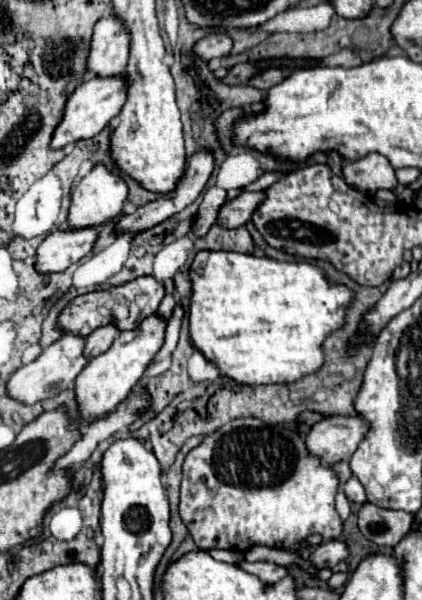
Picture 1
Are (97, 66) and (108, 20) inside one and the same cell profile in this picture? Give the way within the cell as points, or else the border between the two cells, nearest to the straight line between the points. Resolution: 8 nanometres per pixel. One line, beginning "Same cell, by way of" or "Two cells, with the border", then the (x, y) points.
Same cell, by way of (101, 43)

